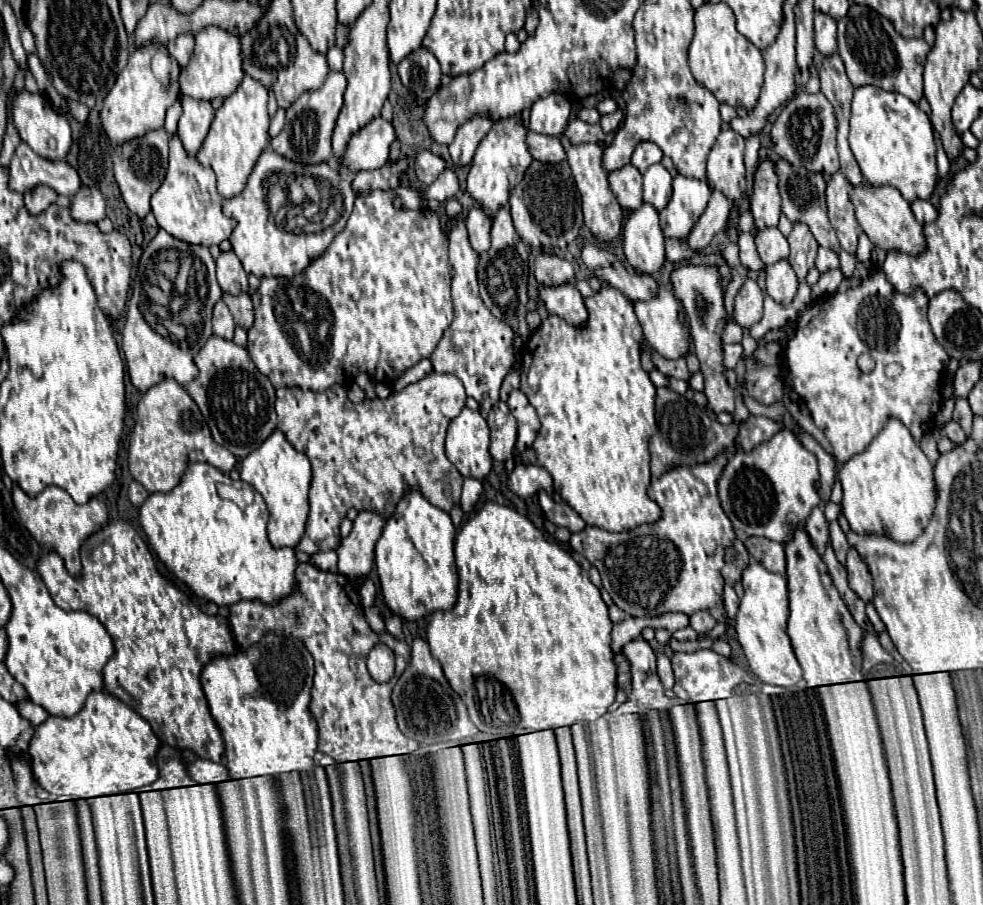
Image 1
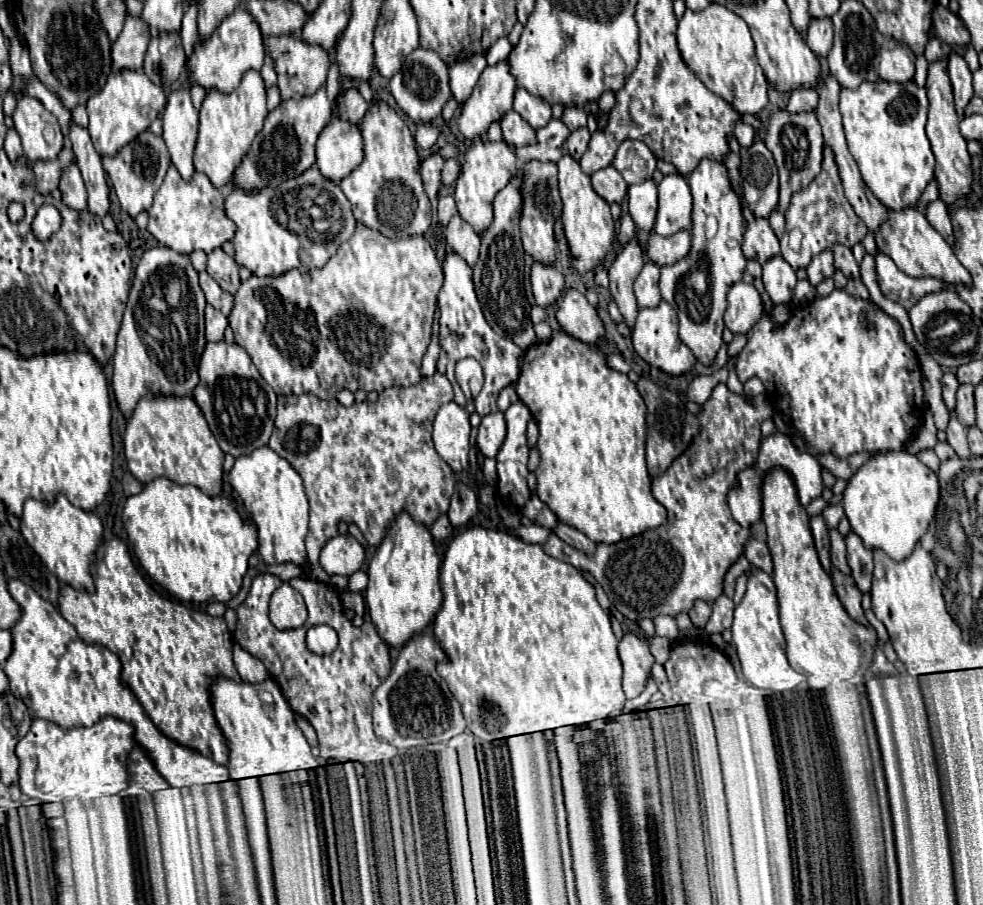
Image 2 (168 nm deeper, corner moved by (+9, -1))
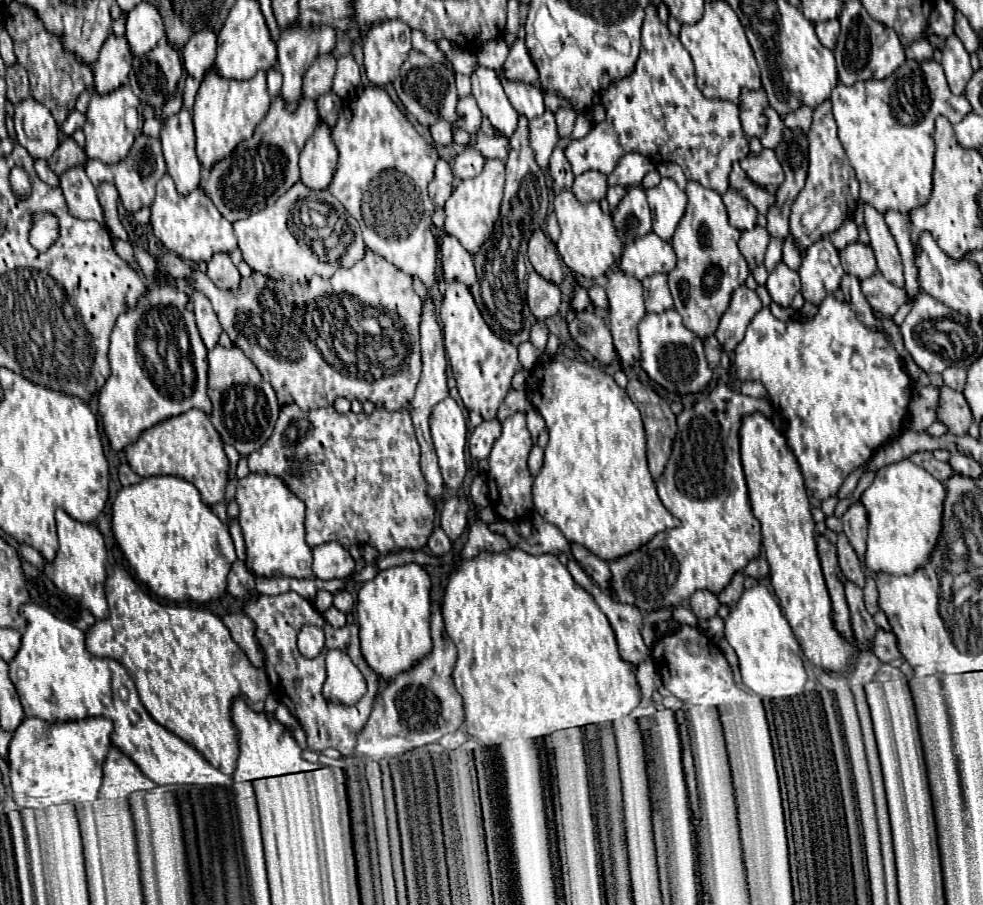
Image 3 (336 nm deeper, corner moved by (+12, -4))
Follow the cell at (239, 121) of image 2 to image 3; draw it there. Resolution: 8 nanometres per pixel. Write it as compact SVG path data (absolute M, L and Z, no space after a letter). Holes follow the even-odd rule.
M209 70L201 82L201 88L195 98L193 124L197 136L197 158L205 170L211 170L221 158L227 158L237 144L253 136L255 126L263 120L271 106L267 94L265 72L257 72L251 80L225 80L219 78L215 70Z

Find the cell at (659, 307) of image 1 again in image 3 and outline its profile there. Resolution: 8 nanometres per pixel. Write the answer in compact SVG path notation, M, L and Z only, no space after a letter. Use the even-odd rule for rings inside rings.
M677 310L647 314L639 322L639 348L641 348L641 368L649 374L651 380L661 384L669 392L675 394L699 392L709 384L713 376L705 360L703 342L683 326Z

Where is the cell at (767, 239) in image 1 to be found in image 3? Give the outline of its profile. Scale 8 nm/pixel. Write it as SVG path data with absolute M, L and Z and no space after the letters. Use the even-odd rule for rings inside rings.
M755 226L753 230L741 232L739 250L745 256L749 268L755 268L755 266L761 266L763 264L763 256L765 256L769 238L771 236L769 236L767 228L761 228L761 226Z

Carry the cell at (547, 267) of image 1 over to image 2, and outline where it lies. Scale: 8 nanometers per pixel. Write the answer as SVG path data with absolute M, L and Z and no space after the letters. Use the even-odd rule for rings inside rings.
M532 265L532 291L534 301L538 307L546 307L556 303L562 297L564 289L564 275L554 265Z

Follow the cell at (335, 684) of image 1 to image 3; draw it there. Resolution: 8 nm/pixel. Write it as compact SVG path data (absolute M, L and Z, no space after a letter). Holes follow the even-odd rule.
M285 592L277 596L265 596L259 594L253 600L245 600L243 614L249 616L255 622L255 638L259 642L259 648L265 654L265 672L271 682L271 692L277 702L285 704L289 712L299 720L301 728L307 734L309 748L317 754L321 754L327 748L335 748L341 752L343 758L357 758L353 754L357 746L357 734L365 728L365 722L369 720L371 706L375 700L375 694L379 690L379 674L365 662L361 654L361 644L359 644L359 626L357 624L347 624L343 628L333 628L323 614L303 596L297 592ZM303 624L317 624L325 632L325 648L323 652L309 660L303 658L297 650L297 634ZM331 648L341 648L343 652L349 654L353 664L361 670L361 674L367 680L367 692L357 704L341 704L327 700L323 694L323 684L327 680L327 670L325 670L325 654Z

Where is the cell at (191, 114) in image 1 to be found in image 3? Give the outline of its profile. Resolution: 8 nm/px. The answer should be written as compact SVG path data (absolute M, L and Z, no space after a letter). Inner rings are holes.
M181 108L177 114L165 118L161 144L167 172L175 180L179 194L189 194L201 184L201 164L195 154L195 134L189 110Z

